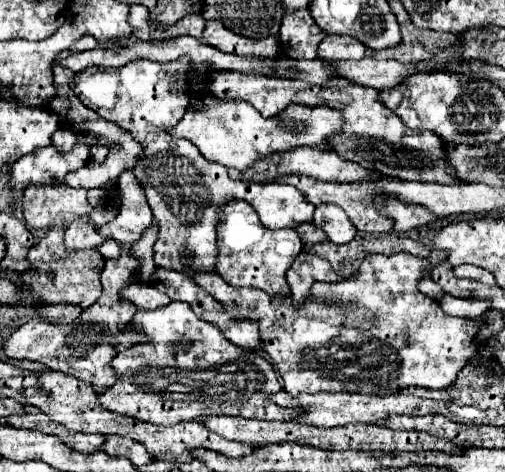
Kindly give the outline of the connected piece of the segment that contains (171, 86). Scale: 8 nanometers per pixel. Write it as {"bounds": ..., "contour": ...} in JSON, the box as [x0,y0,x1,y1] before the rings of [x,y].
{"bounds":[70,59,314,273],"contour":[[[176,59],[172,63],[134,61],[120,69],[88,67],[70,81],[70,87],[84,105],[96,111],[102,119],[114,121],[142,145],[134,175],[146,191],[150,209],[160,229],[154,243],[156,267],[182,271],[180,261],[188,255],[190,267],[202,273],[216,271],[216,221],[226,199],[236,197],[250,203],[268,229],[310,223],[314,205],[290,185],[234,181],[228,177],[228,169],[224,165],[206,161],[190,141],[168,135],[166,129],[174,127],[188,109],[190,95],[188,87],[184,87],[184,75],[188,69],[188,59]]]}

